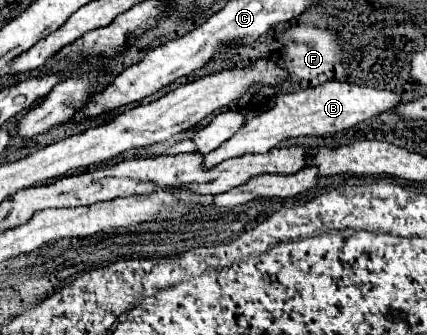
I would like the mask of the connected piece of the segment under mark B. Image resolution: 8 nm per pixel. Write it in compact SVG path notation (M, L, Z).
M326 81L318 87L310 87L296 93L284 93L278 97L276 105L252 119L248 119L222 147L214 149L212 153L204 155L206 167L214 167L226 159L234 159L246 153L266 153L276 147L286 137L300 137L300 135L328 135L336 131L344 131L360 121L366 121L382 111L390 111L396 103L402 101L398 93L360 87L342 81Z

